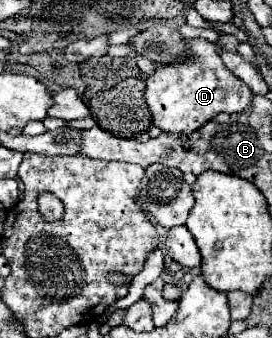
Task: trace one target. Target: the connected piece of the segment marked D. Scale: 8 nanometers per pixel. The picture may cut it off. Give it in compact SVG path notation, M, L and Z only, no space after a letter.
M219 34L217 42L203 38L191 38L185 42L185 60L173 64L157 64L155 72L145 76L145 102L149 104L153 124L165 132L191 134L209 118L219 112L237 112L249 108L251 88L237 78L221 60L221 52L237 52L239 42L233 36Z

